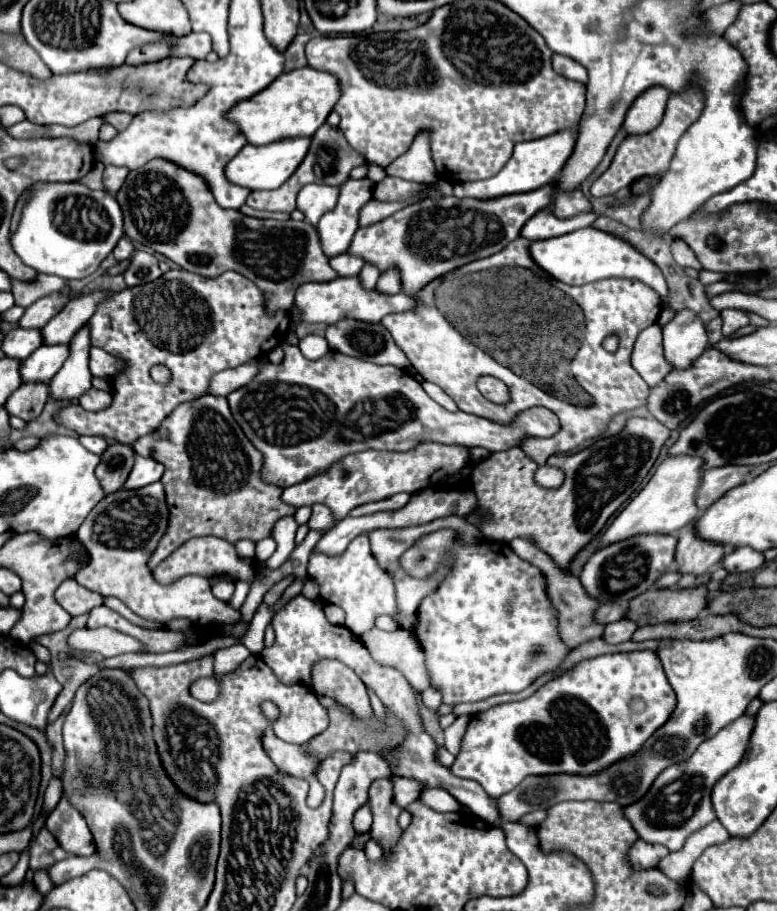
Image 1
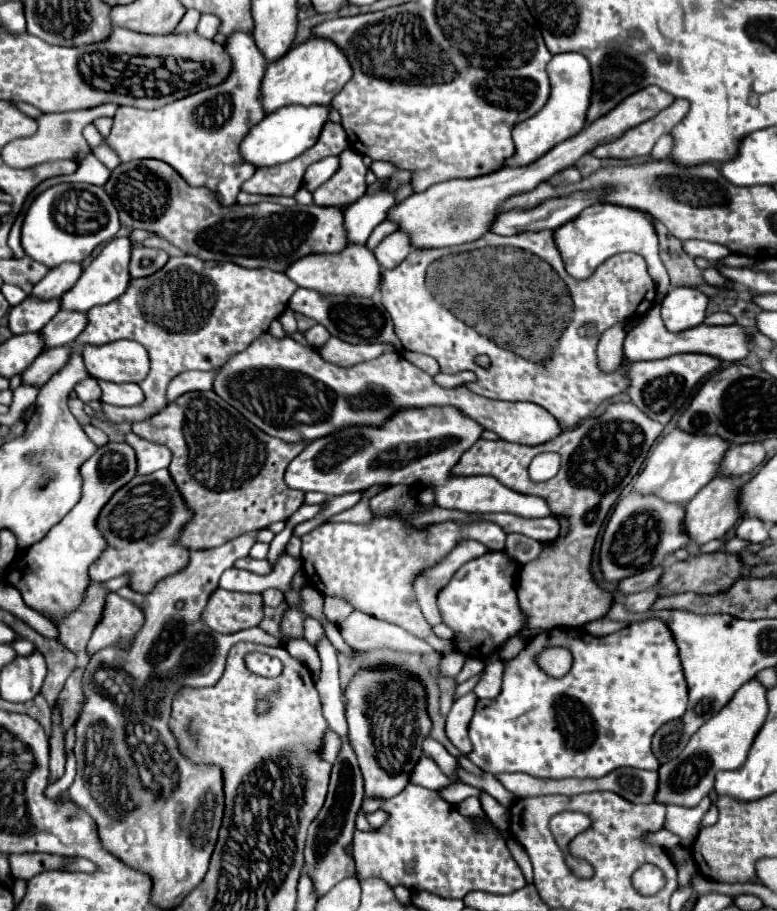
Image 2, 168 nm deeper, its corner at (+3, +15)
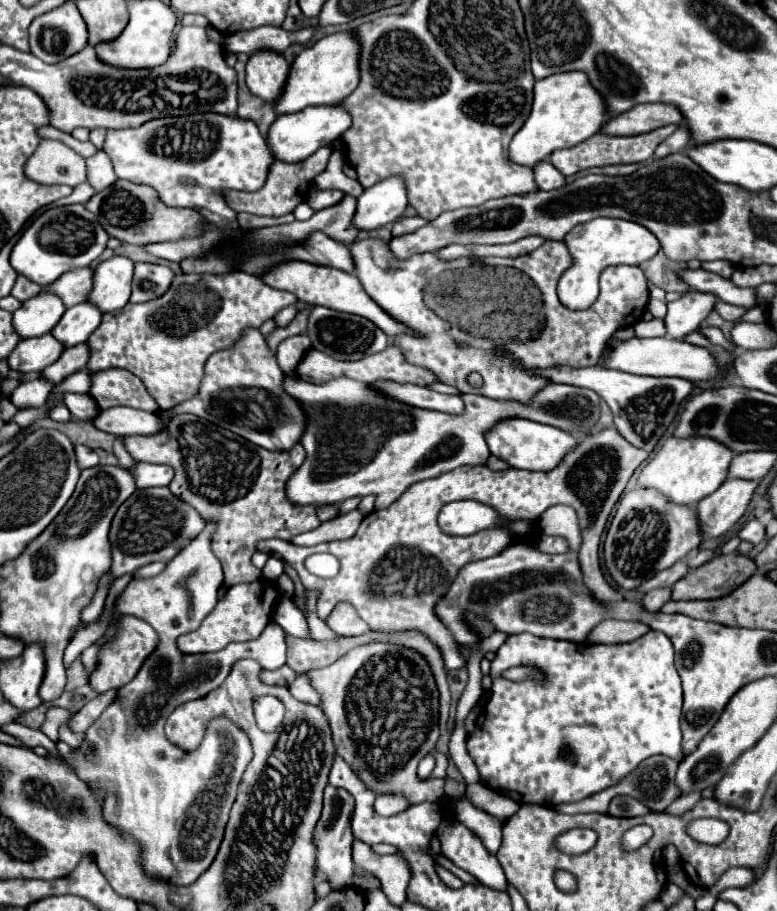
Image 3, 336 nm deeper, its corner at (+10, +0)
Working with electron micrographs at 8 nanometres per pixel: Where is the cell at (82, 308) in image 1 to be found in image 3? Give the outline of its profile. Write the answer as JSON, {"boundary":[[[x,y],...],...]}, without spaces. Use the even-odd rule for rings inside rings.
{"boundary":[[[115,255],[107,261],[101,261],[93,273],[93,289],[87,295],[87,303],[95,303],[101,313],[123,309],[131,295],[131,277],[131,259]]]}

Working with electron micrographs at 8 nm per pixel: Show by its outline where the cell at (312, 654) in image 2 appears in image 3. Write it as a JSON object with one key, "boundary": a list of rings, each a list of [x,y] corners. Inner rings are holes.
{"boundary":[[[371,643],[355,647],[333,665],[325,669],[311,669],[305,675],[309,677],[313,689],[321,697],[321,709],[329,719],[337,753],[359,775],[365,787],[369,787],[377,795],[387,795],[387,793],[403,795],[411,805],[423,801],[437,801],[441,795],[445,795],[443,793],[445,779],[421,781],[417,777],[417,763],[435,749],[435,743],[439,739],[439,727],[437,727],[439,693],[427,661],[419,653],[397,645]]]}

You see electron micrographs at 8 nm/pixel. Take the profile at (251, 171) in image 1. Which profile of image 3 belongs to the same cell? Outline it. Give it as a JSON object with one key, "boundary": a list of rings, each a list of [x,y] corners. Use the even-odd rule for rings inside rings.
{"boundary":[[[341,105],[307,107],[305,111],[301,111],[297,115],[279,115],[267,133],[267,147],[273,155],[273,159],[277,159],[277,161],[301,163],[309,155],[313,155],[319,147],[333,143],[349,125],[351,125],[351,117]]]}

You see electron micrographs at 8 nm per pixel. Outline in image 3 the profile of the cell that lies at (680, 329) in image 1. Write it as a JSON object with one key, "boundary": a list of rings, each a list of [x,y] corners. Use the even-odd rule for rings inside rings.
{"boundary":[[[691,291],[689,295],[673,303],[667,303],[667,315],[665,315],[667,337],[683,339],[689,333],[697,331],[701,321],[711,313],[715,301],[717,297],[711,293]]]}

